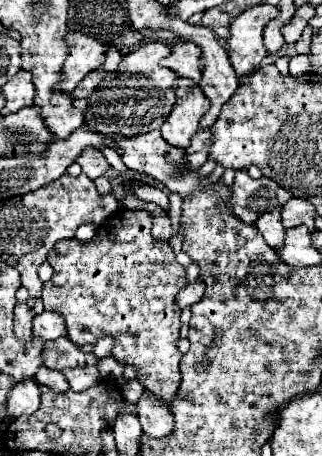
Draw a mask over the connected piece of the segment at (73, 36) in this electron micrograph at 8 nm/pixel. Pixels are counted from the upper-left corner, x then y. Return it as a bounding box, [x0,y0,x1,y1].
[52,33,108,95]

